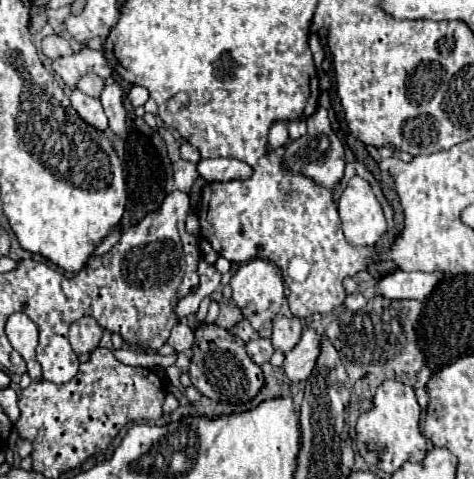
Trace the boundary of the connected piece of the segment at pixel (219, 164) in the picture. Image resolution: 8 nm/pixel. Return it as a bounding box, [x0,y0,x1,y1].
[197,158,253,182]

